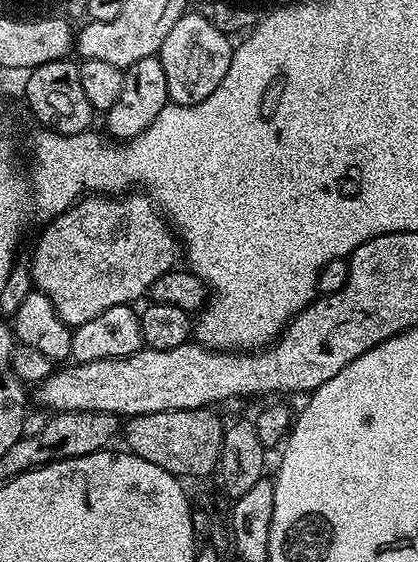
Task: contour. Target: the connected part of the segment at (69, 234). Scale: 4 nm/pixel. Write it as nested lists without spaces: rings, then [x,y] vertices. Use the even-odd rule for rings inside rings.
[[[140,191],[123,195],[85,195],[43,226],[36,250],[32,253],[30,268],[32,283],[54,303],[54,311],[70,327],[88,323],[94,315],[110,307],[132,305],[147,294],[158,275],[167,273],[178,261],[178,238],[163,213],[151,197]]]

